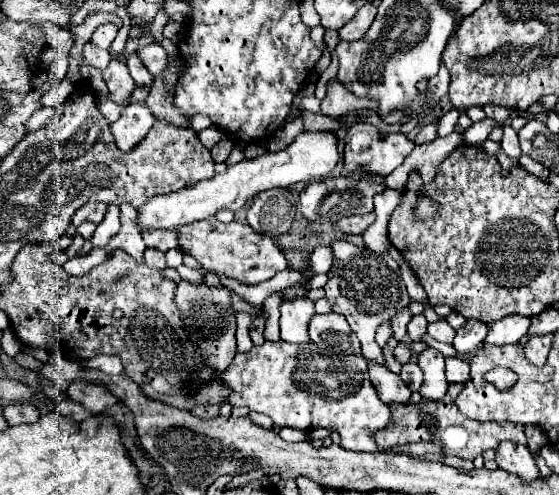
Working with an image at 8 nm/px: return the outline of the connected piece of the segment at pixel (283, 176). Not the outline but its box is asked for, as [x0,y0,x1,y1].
[139,130,339,230]

